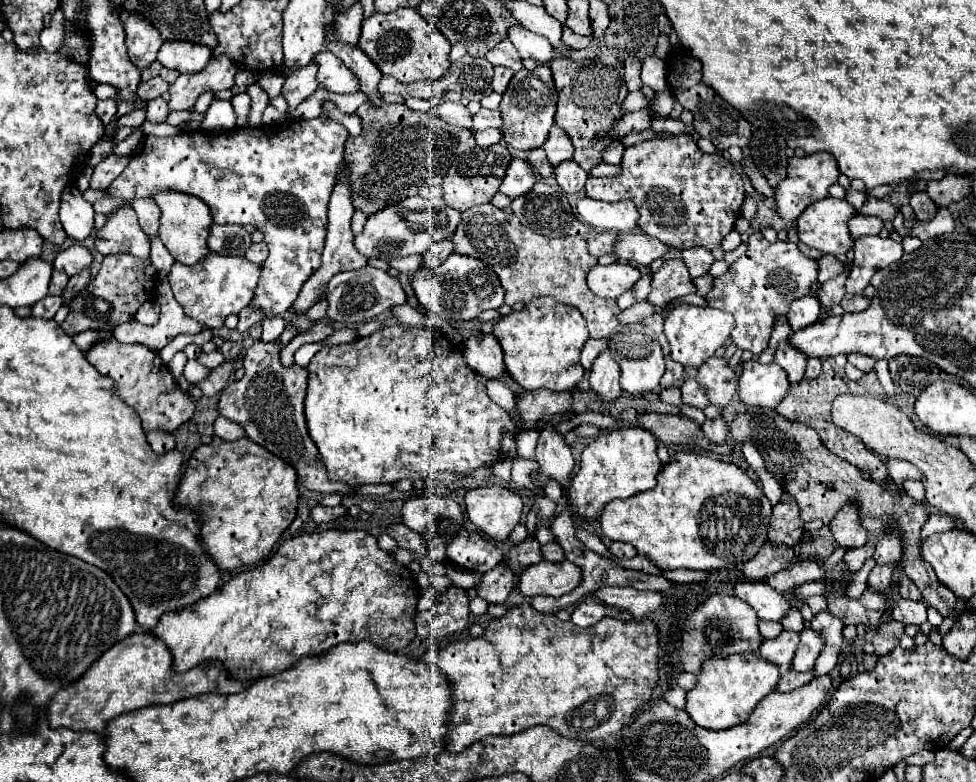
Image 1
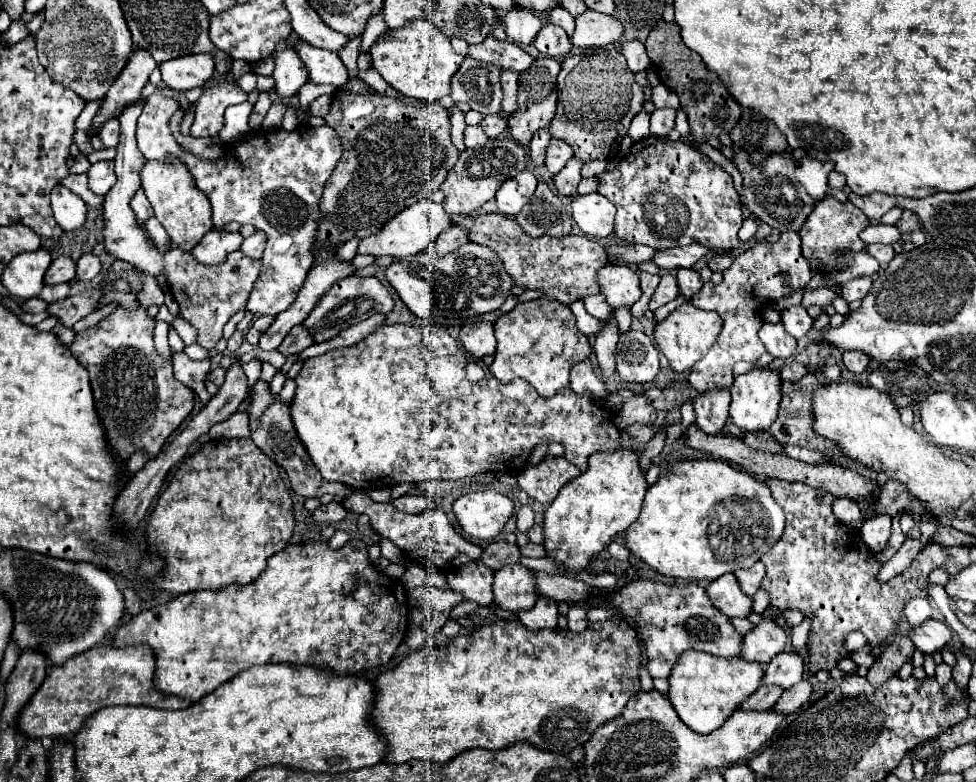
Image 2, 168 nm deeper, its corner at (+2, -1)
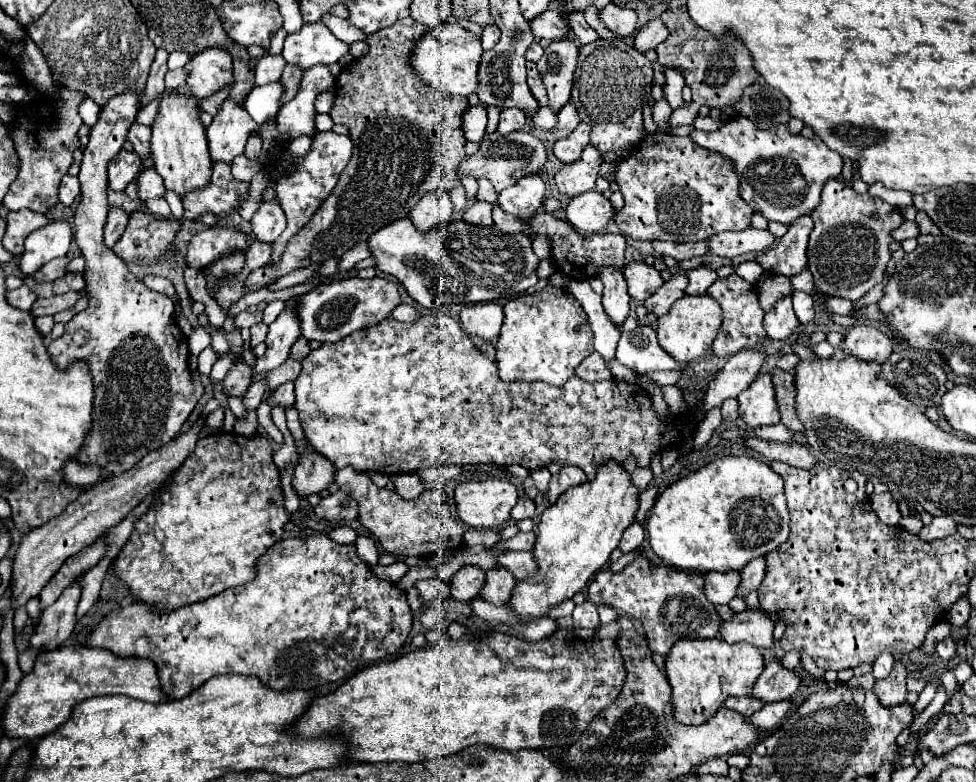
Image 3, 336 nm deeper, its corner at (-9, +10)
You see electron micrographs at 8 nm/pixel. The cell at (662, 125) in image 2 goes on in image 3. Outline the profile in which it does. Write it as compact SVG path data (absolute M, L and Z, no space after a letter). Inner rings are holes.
M667 66L665 68L665 86L663 86L663 92L665 92L665 98L667 98L667 102L671 104L673 110L685 104L683 98L681 98L683 86L685 86L685 78L683 78L681 70Z

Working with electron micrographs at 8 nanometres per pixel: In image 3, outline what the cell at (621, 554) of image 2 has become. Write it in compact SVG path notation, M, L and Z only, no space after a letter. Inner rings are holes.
M633 522L625 532L623 532L623 538L621 538L621 544L619 544L619 550L621 552L631 552L635 548L639 548L645 540L645 532L643 532L643 526L639 522Z

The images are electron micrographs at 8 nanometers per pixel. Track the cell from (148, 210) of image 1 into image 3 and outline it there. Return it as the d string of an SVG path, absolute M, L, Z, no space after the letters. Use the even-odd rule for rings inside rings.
M141 168L137 174L137 194L139 200L151 200L151 198L159 198L163 196L165 186L163 186L163 178L153 170L153 168Z

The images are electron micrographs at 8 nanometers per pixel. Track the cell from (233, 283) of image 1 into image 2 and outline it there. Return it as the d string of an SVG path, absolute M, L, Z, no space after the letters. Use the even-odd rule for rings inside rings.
M136 101L136 105L128 105L128 109L120 111L120 141L116 145L116 185L104 197L104 251L120 261L126 261L144 273L158 277L164 275L170 291L178 303L178 317L186 319L198 329L198 345L204 349L212 349L222 337L222 327L236 313L242 311L246 299L258 279L262 261L250 259L242 251L234 251L220 265L200 265L190 253L184 253L172 247L172 253L160 255L158 249L146 237L146 231L140 229L134 211L130 209L130 199L142 187L140 169L144 167L144 155L136 145L136 123L142 113L144 103Z

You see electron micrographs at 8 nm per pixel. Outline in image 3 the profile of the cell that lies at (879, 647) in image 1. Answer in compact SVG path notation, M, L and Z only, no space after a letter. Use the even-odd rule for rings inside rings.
M897 660L893 666L893 672L885 680L875 682L873 692L879 698L881 706L897 706L897 704L903 704L907 700L905 676L907 676L905 664L901 660Z

